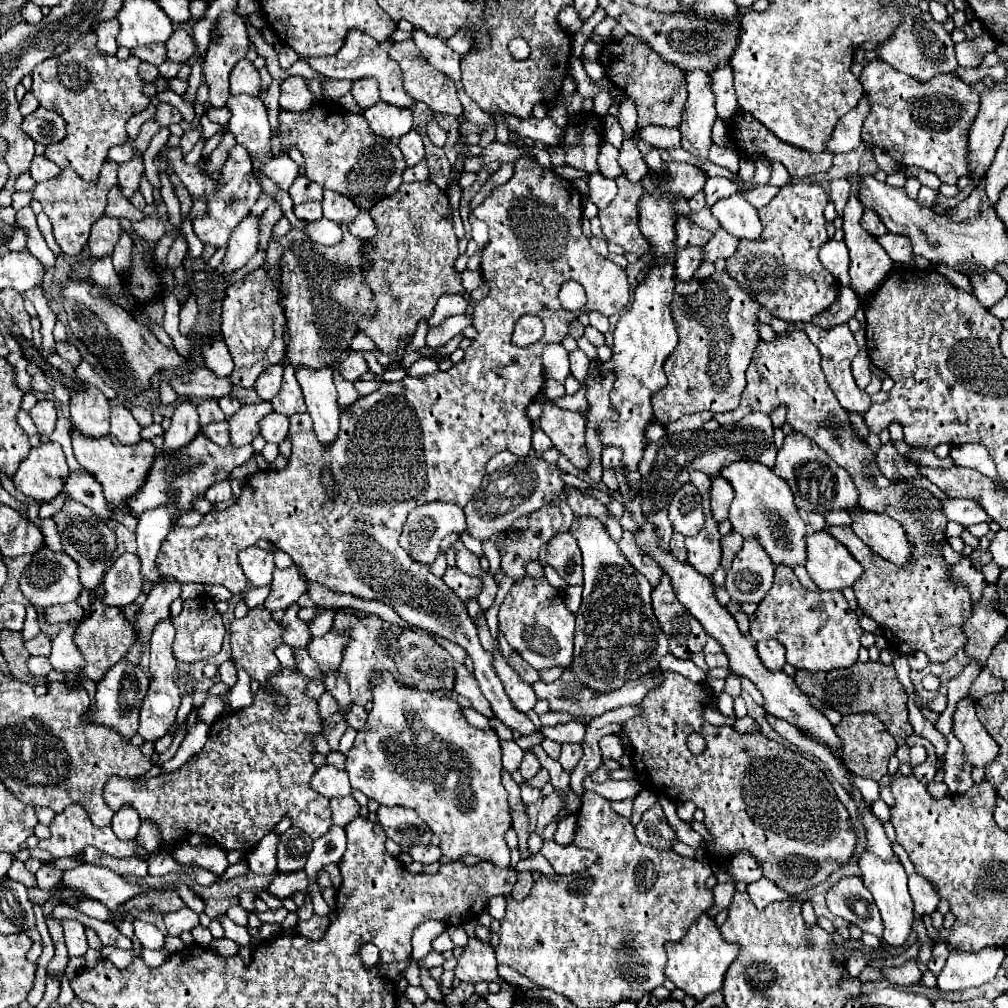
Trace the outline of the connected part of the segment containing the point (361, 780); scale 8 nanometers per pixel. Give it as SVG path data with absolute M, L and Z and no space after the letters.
M382 674L382 678L378 682L374 680L374 690L372 692L374 692L374 700L372 700L374 702L374 708L368 714L368 720L366 720L364 730L360 730L356 734L354 746L350 748L348 758L346 758L346 770L348 770L348 776L350 776L352 788L364 792L368 798L376 800L378 804L384 804L384 806L408 806L408 808L416 810L416 814L424 820L424 824L428 824L428 828L432 830L432 834L440 838L440 850L450 860L460 860L462 856L478 856L482 860L488 860L488 862L496 864L498 868L506 868L510 864L510 848L508 848L508 844L504 840L504 834L512 826L512 816L510 816L508 802L506 802L506 794L504 794L504 786L502 786L502 780L500 780L500 770L502 770L500 756L502 756L502 750L500 750L498 736L494 732L486 732L486 730L478 730L478 728L470 726L466 722L466 718L460 714L460 706L454 700L438 698L436 694L422 692L418 688L400 686L392 678L392 674Z

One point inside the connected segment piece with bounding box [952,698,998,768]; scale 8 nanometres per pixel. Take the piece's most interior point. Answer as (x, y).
(979, 747)

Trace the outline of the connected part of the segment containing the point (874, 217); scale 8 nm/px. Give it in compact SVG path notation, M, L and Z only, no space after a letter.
M864 210L864 216L862 216L860 224L862 224L862 228L864 228L868 234L871 234L876 238L887 232L887 229L880 220L880 217L873 210Z

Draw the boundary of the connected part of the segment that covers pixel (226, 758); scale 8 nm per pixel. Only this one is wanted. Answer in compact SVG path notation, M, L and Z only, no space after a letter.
M282 668L272 682L268 682L276 692L284 694L288 698L288 706L284 710L278 710L272 702L272 698L260 690L254 696L254 702L250 708L222 714L216 718L216 722L210 726L208 746L192 758L192 762L186 762L176 774L156 776L148 782L142 782L138 778L110 778L104 788L104 800L106 804L116 812L120 806L132 806L140 814L140 818L152 820L158 824L164 836L164 846L174 850L178 842L184 840L184 836L198 832L204 836L214 838L224 850L238 850L238 852L250 852L258 846L258 842L274 830L274 826L280 822L282 816L290 814L292 824L302 828L312 840L324 836L328 828L332 826L330 810L328 810L328 798L316 794L310 790L308 782L314 774L316 766L310 762L310 754L314 752L314 746L306 740L306 734L320 734L322 732L322 720L318 718L318 704L312 698L304 696L304 688L308 684L308 678L302 674Z

